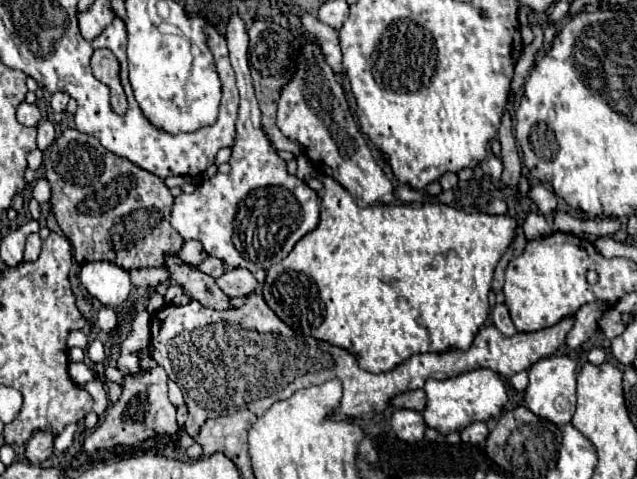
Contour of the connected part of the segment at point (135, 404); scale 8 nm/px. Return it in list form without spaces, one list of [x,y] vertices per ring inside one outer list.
[[[141,350],[139,354],[139,368],[141,372],[135,374],[125,374],[123,378],[123,394],[109,408],[105,414],[105,420],[101,426],[97,426],[93,432],[87,432],[81,450],[83,452],[95,452],[95,450],[107,450],[115,446],[125,446],[125,444],[137,444],[147,438],[153,438],[157,434],[173,434],[177,432],[177,408],[171,406],[167,398],[167,372],[153,360],[153,356],[147,350]]]

